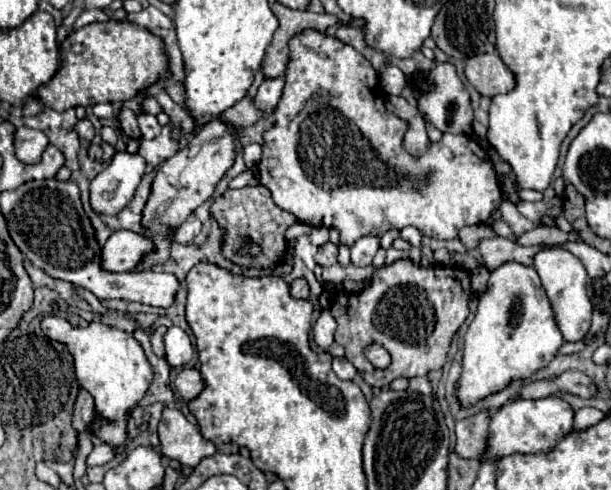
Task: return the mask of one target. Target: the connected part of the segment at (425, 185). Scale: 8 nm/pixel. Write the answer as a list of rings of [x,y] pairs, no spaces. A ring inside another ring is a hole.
[[[305,30],[305,32],[291,38],[289,48],[291,48],[291,54],[289,54],[291,60],[289,60],[289,68],[285,74],[285,90],[283,90],[281,102],[275,108],[275,126],[269,132],[265,132],[265,136],[263,136],[265,144],[263,144],[263,158],[259,164],[261,184],[271,190],[271,196],[279,208],[295,214],[299,218],[299,222],[303,222],[303,224],[339,230],[339,234],[341,234],[339,244],[345,244],[345,246],[353,246],[361,236],[371,234],[371,236],[381,238],[389,228],[401,230],[405,226],[415,226],[423,236],[429,236],[429,238],[453,240],[453,238],[457,238],[457,234],[463,226],[485,224],[489,220],[491,212],[499,208],[499,204],[503,202],[503,196],[501,196],[501,188],[497,184],[497,174],[493,170],[493,164],[489,162],[485,150],[477,142],[473,142],[469,136],[443,134],[443,138],[439,142],[429,144],[429,152],[425,152],[425,156],[409,156],[403,150],[401,142],[405,136],[405,128],[409,124],[405,124],[405,120],[397,118],[393,112],[385,110],[385,98],[379,88],[379,76],[371,68],[371,64],[353,46],[339,42],[335,36],[327,36],[327,34],[315,32],[315,30]]]

